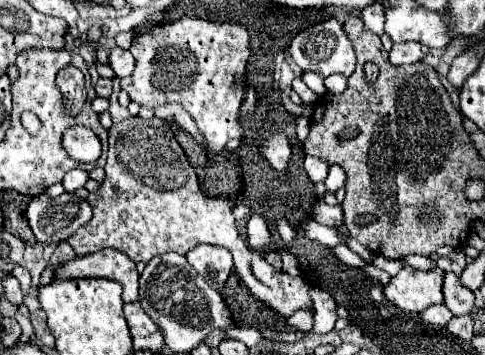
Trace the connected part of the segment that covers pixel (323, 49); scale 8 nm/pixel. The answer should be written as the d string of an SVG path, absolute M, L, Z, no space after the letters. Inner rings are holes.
M327 19L323 23L317 23L305 31L301 31L299 35L295 35L295 39L291 41L289 49L287 49L293 57L293 61L303 69L303 71L315 71L321 73L323 77L333 75L333 73L341 73L345 77L351 77L351 73L355 71L355 51L353 45L343 29L343 25L337 19Z

